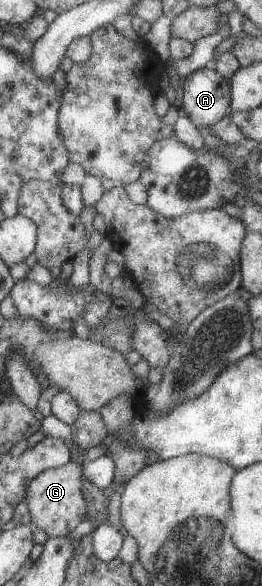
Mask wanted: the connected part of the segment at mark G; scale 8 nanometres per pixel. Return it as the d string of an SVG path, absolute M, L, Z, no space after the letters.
M74 457L57 468L48 468L35 475L25 490L25 501L31 517L30 526L42 529L48 538L64 537L87 517L84 496L81 492L83 469Z

